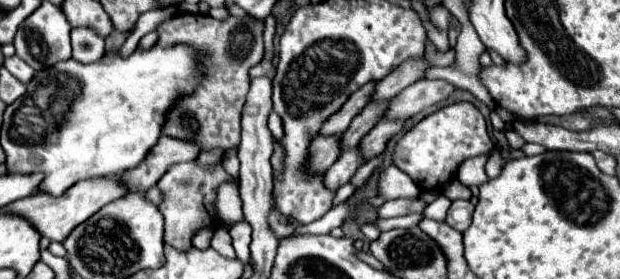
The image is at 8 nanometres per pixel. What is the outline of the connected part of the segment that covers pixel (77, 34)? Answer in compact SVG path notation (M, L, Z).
M89 28L71 30L71 44L73 44L73 60L81 64L97 62L105 54L105 40L93 34L93 30Z

